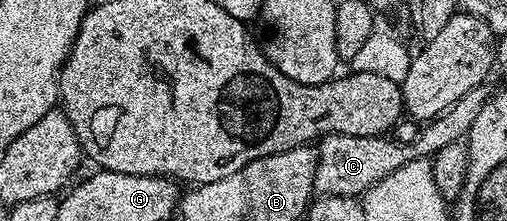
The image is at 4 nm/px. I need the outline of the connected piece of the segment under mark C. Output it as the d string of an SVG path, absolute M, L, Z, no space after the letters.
M480 85L469 89L461 101L453 101L449 109L445 109L435 119L426 120L420 126L416 140L411 144L395 142L391 137L374 135L373 137L349 137L348 135L324 135L318 140L315 151L315 172L313 173L314 194L350 195L362 197L377 181L381 181L409 161L434 157L445 145L466 140L471 134L473 121L477 121L477 113L487 104L489 91Z

